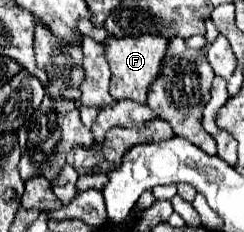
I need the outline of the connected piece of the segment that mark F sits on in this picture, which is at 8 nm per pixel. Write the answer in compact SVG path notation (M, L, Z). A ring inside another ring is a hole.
M149 33L139 35L139 37L121 37L121 39L115 39L113 35L109 35L109 39L105 39L103 43L103 49L105 49L105 59L109 63L109 69L111 69L111 85L109 85L111 97L133 99L145 105L147 89L159 75L159 67L161 67L161 59L165 55L167 43L169 43L167 37L149 35Z

